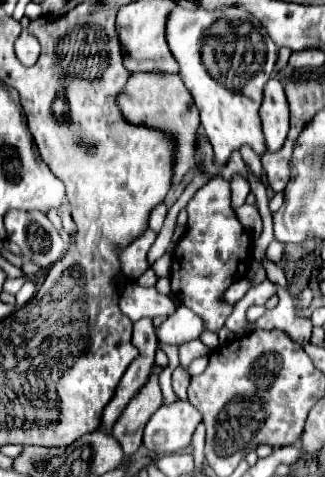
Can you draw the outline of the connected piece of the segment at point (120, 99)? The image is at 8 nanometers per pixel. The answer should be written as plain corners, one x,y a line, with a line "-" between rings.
135,73
127,79
123,91
117,95
117,109
123,119
131,125
145,125
163,133
169,133
175,143
173,153
173,177
171,183
177,185
197,165
197,141
199,141
199,111
195,103
191,103
191,93
183,87
179,75
151,75
151,73

